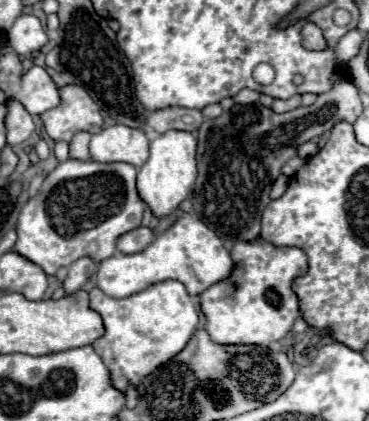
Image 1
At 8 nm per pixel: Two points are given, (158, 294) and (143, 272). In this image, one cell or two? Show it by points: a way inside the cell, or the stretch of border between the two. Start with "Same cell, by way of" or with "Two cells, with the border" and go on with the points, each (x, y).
Two cells, with the border (127, 298), (132, 296), (132, 294), (137, 294), (150, 286), (154, 286), (154, 284), (165, 282), (166, 280), (177, 280), (185, 288)

